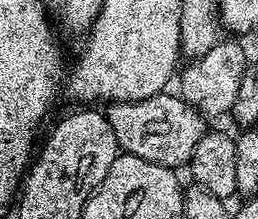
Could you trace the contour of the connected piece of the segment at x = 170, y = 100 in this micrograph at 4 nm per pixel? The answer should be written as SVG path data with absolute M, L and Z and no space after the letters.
M160 92L141 102L112 102L106 106L105 114L122 152L141 157L142 160L153 161L162 167L179 169L179 166L186 166L190 162L202 137L199 134L199 121L204 116L180 96L168 93Z

